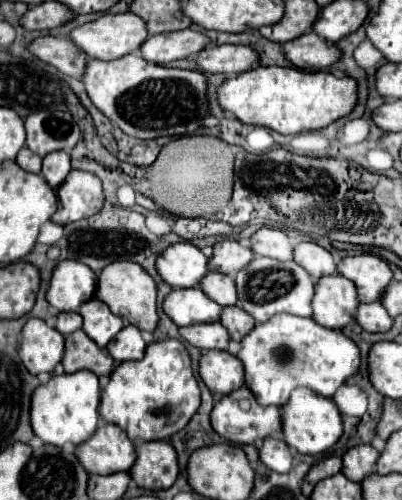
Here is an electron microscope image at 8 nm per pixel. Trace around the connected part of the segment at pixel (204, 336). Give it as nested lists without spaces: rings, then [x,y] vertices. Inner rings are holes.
[[[205,323],[205,325],[191,325],[179,329],[181,337],[197,349],[227,349],[229,333],[221,323]]]

